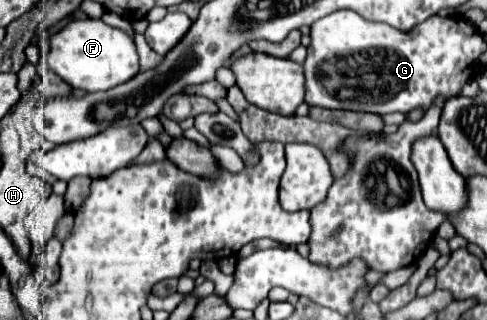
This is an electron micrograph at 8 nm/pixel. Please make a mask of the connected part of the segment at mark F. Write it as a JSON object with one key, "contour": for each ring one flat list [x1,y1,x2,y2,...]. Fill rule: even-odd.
{"contour":[[102,19,70,21,52,35,48,30,43,30,38,46,42,40,50,45,50,51,42,63,72,89,82,89,86,93,108,91,120,83,126,83,138,73,138,53,134,41,124,31,106,25]]}

